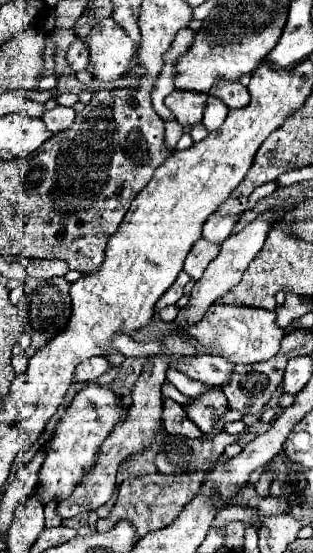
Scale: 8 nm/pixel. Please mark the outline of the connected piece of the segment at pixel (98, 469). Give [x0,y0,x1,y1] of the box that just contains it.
[56,380,162,518]

